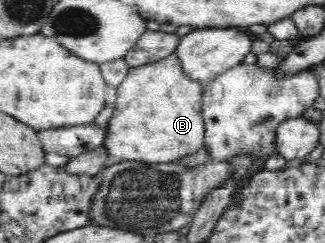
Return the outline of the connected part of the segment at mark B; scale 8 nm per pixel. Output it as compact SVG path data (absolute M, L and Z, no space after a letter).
M177 54L158 62L130 68L118 86L114 113L104 142L117 160L171 163L202 148L204 83L189 77Z

